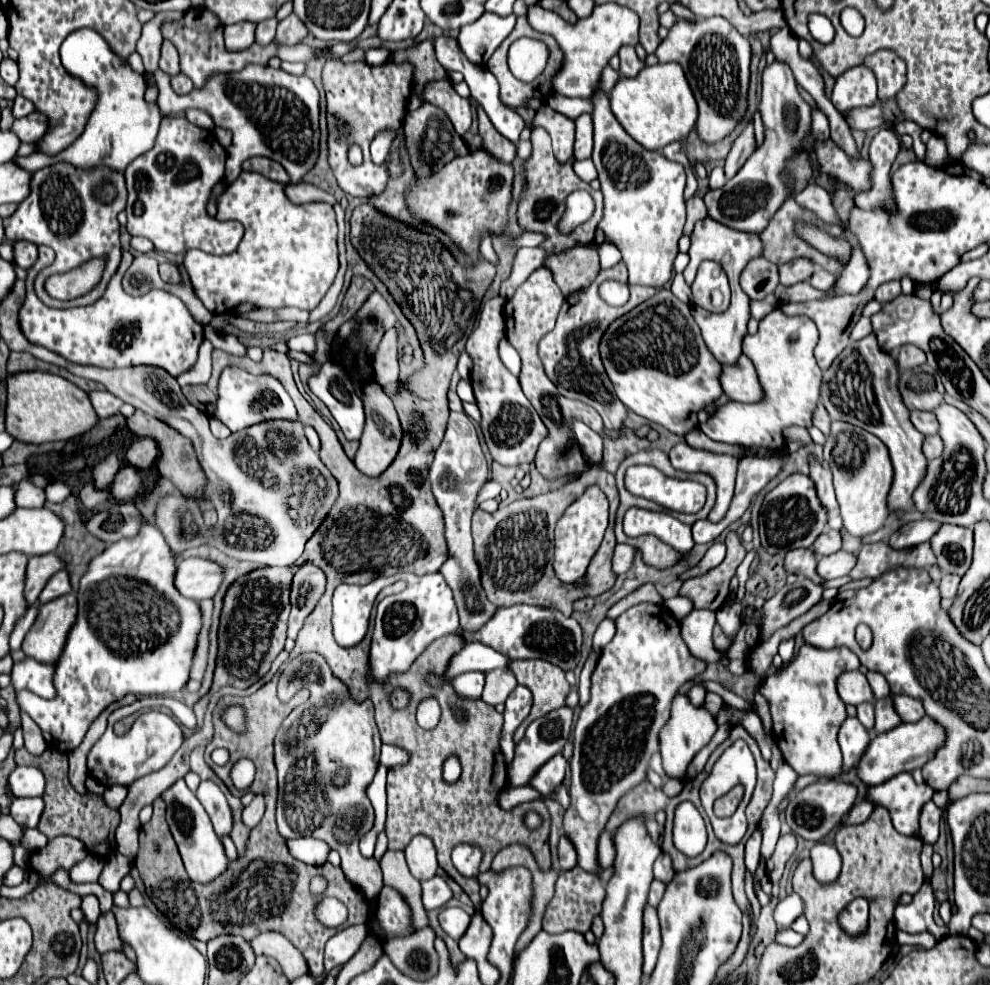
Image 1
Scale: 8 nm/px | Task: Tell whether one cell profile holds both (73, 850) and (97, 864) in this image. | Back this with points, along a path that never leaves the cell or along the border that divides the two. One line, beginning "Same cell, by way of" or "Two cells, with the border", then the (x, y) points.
Two cells, with the border (68, 871), (70, 870), (70, 867), (73, 867), (75, 864), (78, 864), (78, 861), (85, 859), (89, 854)

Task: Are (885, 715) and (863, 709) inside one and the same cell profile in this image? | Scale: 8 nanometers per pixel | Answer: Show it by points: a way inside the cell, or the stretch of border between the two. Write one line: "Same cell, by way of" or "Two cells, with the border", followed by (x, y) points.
Two cells, with the border (869, 732), (873, 730), (875, 723), (874, 708), (872, 704)

